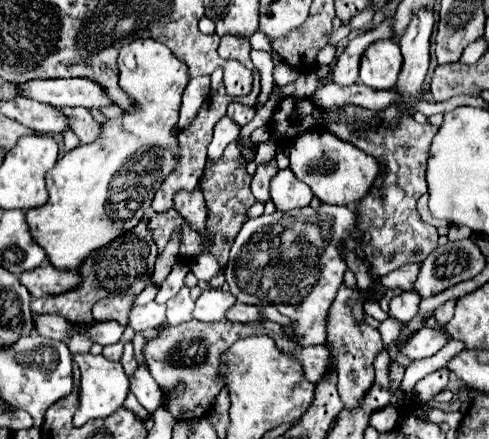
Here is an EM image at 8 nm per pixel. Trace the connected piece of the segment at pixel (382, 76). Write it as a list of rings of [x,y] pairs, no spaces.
[[[377,40],[367,48],[361,60],[361,82],[377,90],[393,90],[397,74],[401,70],[399,44],[393,40]]]

